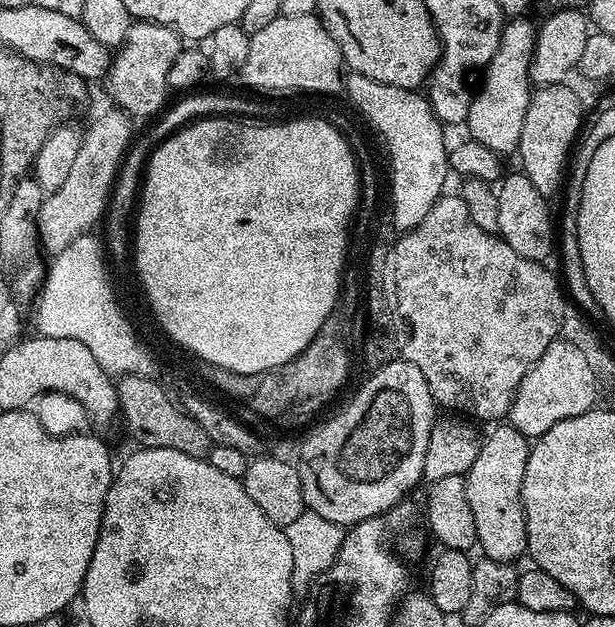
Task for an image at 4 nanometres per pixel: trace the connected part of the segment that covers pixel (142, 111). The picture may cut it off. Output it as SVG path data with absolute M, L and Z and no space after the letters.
M144 20L133 22L106 77L110 95L117 102L115 104L136 119L157 116L166 105L169 69L183 47L181 36L168 26Z

